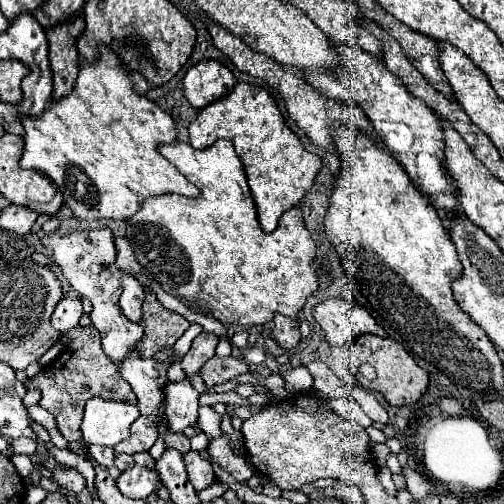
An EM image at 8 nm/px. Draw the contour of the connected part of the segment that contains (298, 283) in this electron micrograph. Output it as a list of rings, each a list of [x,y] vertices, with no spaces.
[[[176,140],[176,142],[172,142],[172,144],[160,144],[158,152],[160,152],[168,162],[172,162],[172,164],[188,178],[188,182],[192,182],[196,188],[200,188],[200,196],[196,196],[196,198],[186,198],[186,196],[180,196],[180,194],[164,194],[164,196],[148,196],[148,198],[144,198],[144,202],[140,204],[140,210],[138,210],[132,218],[126,220],[126,238],[128,238],[128,242],[130,242],[132,250],[134,250],[136,260],[138,260],[142,266],[146,266],[146,272],[148,272],[156,282],[160,282],[160,284],[164,286],[164,290],[168,290],[170,294],[174,294],[174,296],[176,296],[178,300],[182,300],[188,308],[198,310],[198,312],[202,312],[202,314],[208,314],[208,316],[220,320],[222,324],[232,324],[232,322],[234,322],[234,324],[242,324],[242,326],[246,326],[246,324],[266,324],[266,322],[272,320],[272,316],[274,316],[276,312],[286,314],[286,316],[290,316],[290,318],[296,318],[298,312],[300,312],[300,308],[304,306],[306,298],[318,288],[318,280],[316,280],[316,274],[314,274],[312,264],[310,264],[312,258],[314,258],[314,248],[316,248],[316,246],[314,246],[314,240],[312,240],[310,232],[308,232],[306,226],[304,226],[302,210],[300,210],[298,206],[290,208],[286,214],[282,214],[282,218],[280,218],[280,222],[278,222],[278,228],[276,228],[272,234],[264,234],[262,228],[260,228],[260,224],[258,224],[258,220],[256,220],[256,206],[254,206],[254,200],[252,200],[250,190],[248,190],[248,184],[246,184],[244,166],[242,166],[240,158],[236,156],[234,146],[232,146],[230,140],[216,140],[216,144],[212,144],[212,146],[204,148],[204,150],[196,150],[196,148],[192,148],[188,142],[178,142],[178,140]]]

